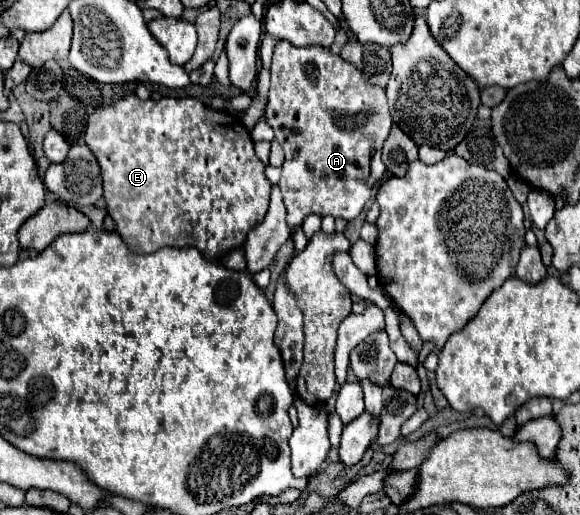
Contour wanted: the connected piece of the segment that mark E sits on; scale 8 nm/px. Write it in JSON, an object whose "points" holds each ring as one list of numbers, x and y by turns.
{"points":[[134,93,118,99,110,107,100,107,88,117,86,125,86,145,92,149,96,155,100,167,102,167,102,181,104,181,104,199,108,213,116,221,116,231,122,235,122,239,132,245,132,249,138,249,142,253,154,253,162,247,196,247,202,251,204,257,208,259,222,259,226,249,238,247,244,243,246,233,252,225,260,223,268,211,268,201,270,201,270,183,264,177,264,165,254,153,254,143,246,127,240,123,238,117,226,113,226,111,216,111,206,107,202,101,194,97,162,97,158,101,140,101]]}

